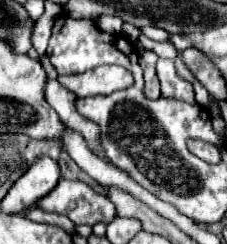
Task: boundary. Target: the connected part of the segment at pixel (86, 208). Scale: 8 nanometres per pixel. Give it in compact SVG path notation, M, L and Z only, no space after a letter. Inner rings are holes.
M60 179L58 185L38 203L38 207L44 211L62 213L76 225L110 223L116 219L116 207L112 201L82 181Z

